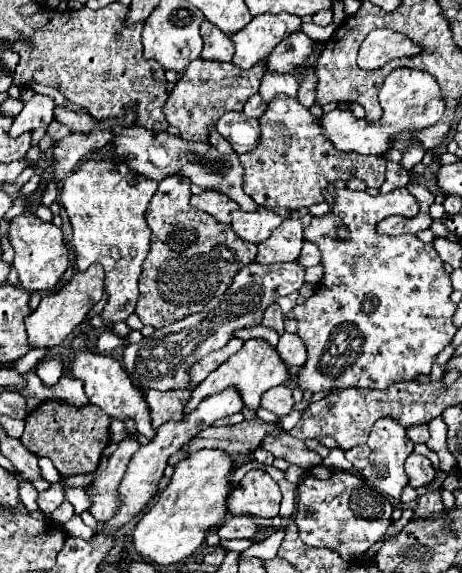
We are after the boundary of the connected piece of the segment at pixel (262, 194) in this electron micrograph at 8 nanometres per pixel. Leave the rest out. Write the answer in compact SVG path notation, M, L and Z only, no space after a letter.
M276 96L260 116L262 140L256 150L240 156L244 164L244 190L266 208L300 210L322 202L322 190L336 180L360 178L368 188L380 188L386 172L384 156L344 154L320 132L320 120L310 114L298 100Z

